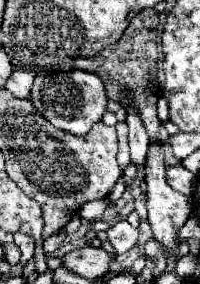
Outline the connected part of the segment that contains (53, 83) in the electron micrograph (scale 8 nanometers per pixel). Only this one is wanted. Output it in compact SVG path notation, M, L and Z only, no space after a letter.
M69 71L59 75L39 75L35 77L31 89L31 103L37 107L43 117L49 119L51 125L75 135L87 135L95 123L101 121L107 111L107 95L103 89L103 81L87 71Z

